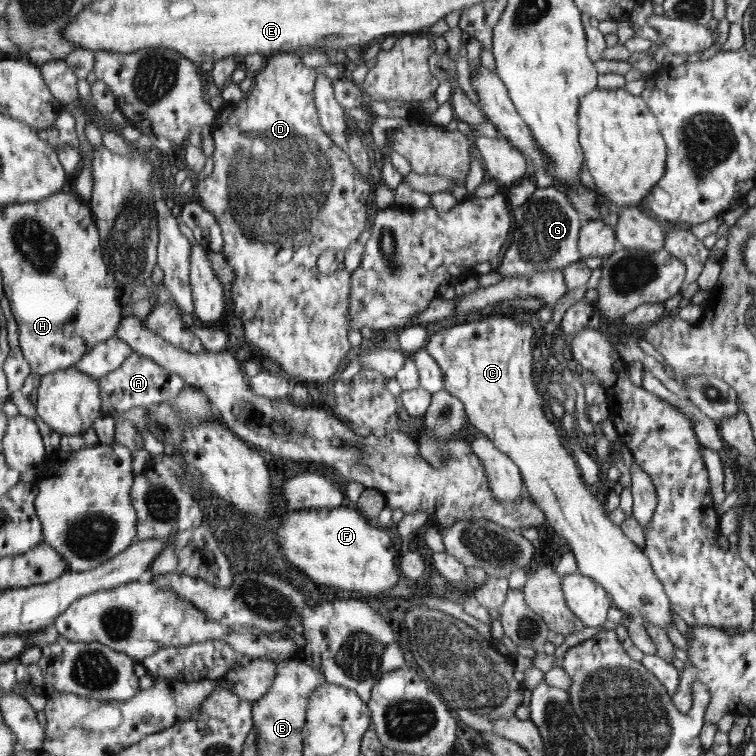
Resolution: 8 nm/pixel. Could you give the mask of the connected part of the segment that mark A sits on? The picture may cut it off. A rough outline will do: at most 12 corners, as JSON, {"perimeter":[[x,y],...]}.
{"perimeter":[[130,354],[100,378],[108,415],[182,390],[183,378]]}

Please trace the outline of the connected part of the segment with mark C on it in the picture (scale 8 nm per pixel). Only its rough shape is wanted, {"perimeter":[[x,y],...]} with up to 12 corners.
{"perimeter":[[516,314],[424,349],[578,572],[666,632],[652,560],[582,482]]}

